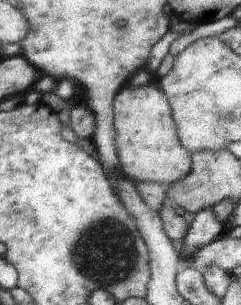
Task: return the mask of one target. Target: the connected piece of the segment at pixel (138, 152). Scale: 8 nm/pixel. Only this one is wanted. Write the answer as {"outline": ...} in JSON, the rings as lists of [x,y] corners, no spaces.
{"outline":[[[154,84],[139,88],[124,88],[116,96],[115,132],[118,132],[119,164],[121,172],[132,182],[143,181],[172,185],[191,175],[194,166],[187,152],[176,136],[176,124],[170,116],[167,96]]]}

